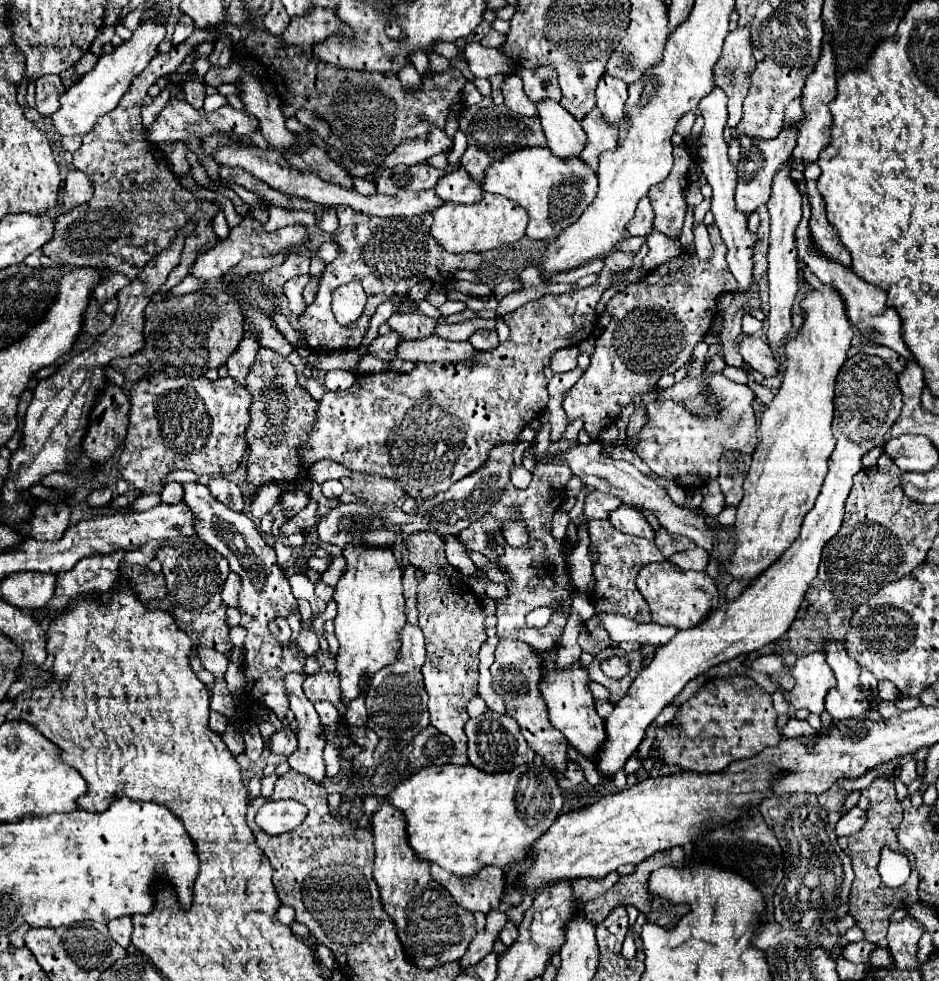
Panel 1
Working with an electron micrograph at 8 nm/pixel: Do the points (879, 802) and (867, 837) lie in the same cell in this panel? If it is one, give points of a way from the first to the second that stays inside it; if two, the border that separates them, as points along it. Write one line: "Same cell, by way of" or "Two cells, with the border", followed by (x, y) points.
Same cell, by way of (875, 819)

